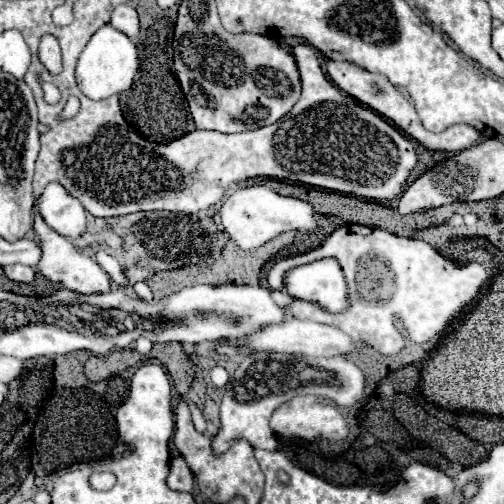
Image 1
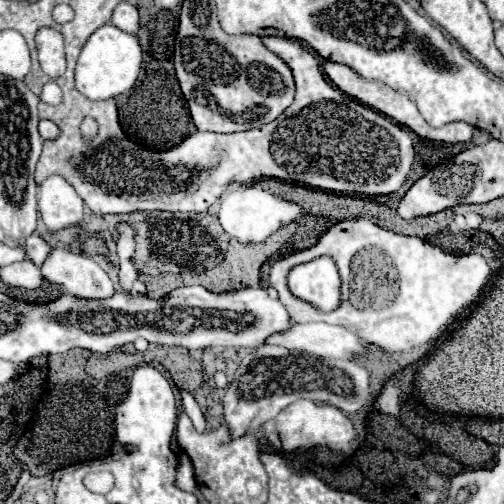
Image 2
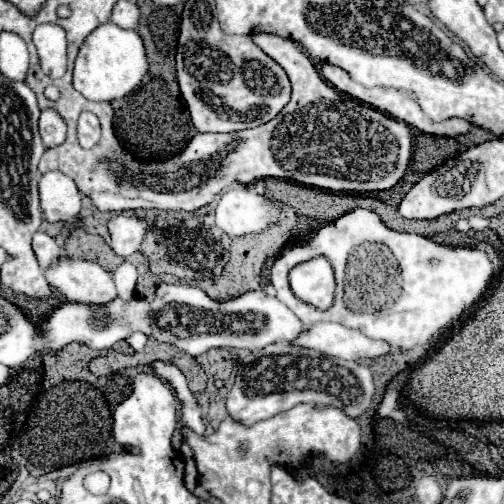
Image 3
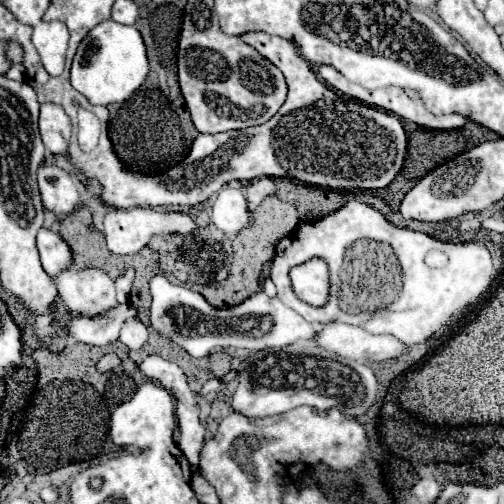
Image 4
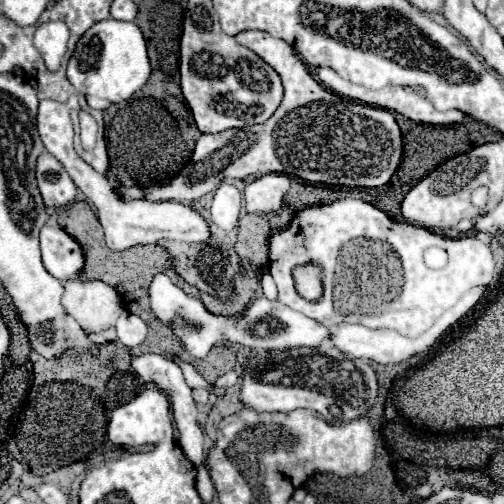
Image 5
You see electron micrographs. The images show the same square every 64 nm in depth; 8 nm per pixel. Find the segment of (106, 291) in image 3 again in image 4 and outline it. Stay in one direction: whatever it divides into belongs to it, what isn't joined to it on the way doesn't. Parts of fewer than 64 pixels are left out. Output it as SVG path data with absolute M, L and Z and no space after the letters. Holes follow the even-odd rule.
M88 266L82 270L64 270L54 276L54 282L60 298L74 314L96 316L118 304L114 280L100 268Z

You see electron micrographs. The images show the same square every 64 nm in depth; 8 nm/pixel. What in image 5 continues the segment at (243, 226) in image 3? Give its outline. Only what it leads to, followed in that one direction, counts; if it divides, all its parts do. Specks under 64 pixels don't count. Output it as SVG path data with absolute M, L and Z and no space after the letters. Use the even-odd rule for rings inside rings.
M222 184L214 192L212 206L210 206L210 216L212 216L214 224L220 226L222 230L232 230L232 228L238 226L240 208L242 208L242 196L236 190L236 186Z

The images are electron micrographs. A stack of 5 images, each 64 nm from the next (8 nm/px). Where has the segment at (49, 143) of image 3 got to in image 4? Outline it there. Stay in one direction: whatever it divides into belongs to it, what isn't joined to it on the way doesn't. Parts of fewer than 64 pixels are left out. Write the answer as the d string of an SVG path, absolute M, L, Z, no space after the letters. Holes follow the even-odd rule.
M42 104L40 106L40 136L48 152L64 154L68 148L72 124L62 106Z

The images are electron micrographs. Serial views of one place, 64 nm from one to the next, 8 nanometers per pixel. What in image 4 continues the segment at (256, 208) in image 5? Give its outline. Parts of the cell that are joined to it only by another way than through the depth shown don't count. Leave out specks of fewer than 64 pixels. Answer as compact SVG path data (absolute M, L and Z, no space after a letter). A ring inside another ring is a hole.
M258 178L248 186L248 200L250 200L250 208L258 206L266 196L274 194L276 186L272 178Z

